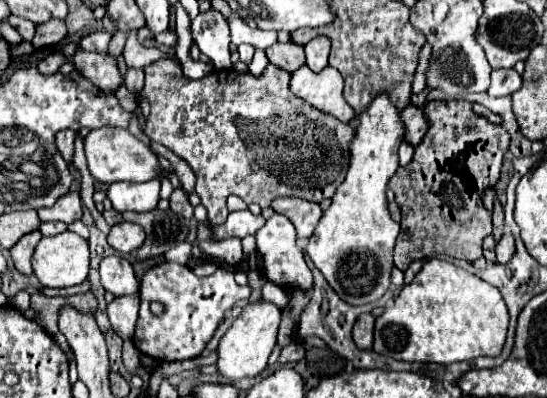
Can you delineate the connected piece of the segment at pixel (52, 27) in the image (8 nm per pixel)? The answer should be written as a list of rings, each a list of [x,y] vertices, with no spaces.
[[[48,21],[44,25],[36,25],[36,35],[32,39],[34,47],[56,45],[66,37],[66,23],[64,21]]]

